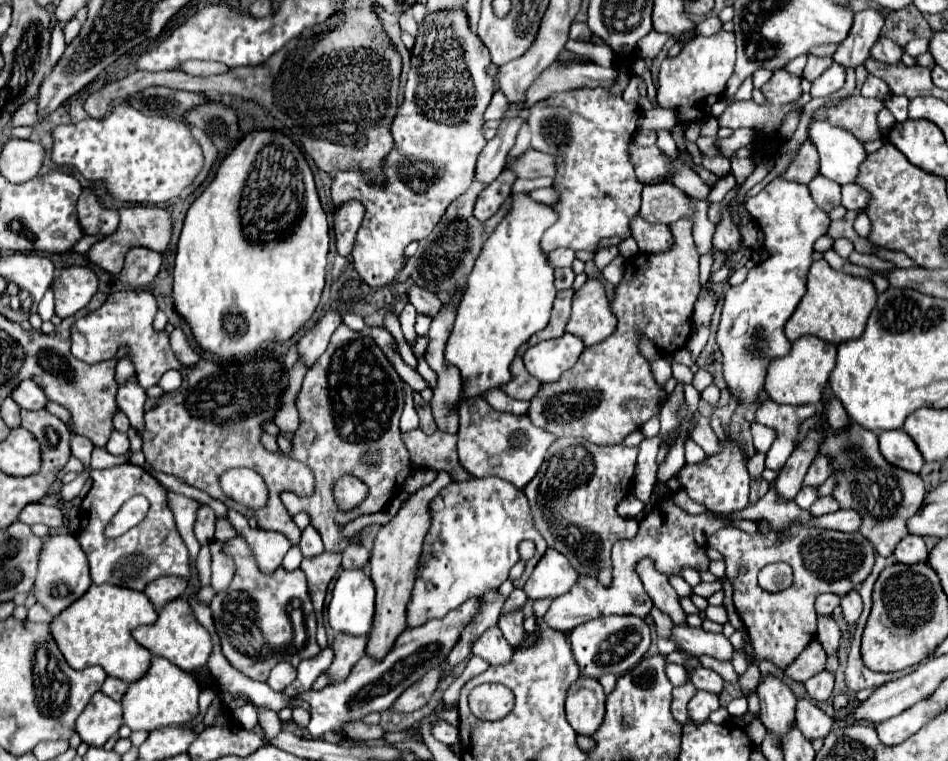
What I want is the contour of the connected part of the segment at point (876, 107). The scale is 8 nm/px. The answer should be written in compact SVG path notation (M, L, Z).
M849 96L839 106L823 106L813 112L811 120L827 120L829 124L851 132L859 142L879 140L883 134L877 124L877 114L883 108L883 100Z

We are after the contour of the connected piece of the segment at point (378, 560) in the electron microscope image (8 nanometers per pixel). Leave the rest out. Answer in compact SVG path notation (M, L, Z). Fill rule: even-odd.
M439 472L437 480L433 484L429 484L427 488L421 488L419 492L409 496L409 500L395 514L395 518L391 518L391 522L385 524L375 538L375 546L373 546L371 560L369 560L369 574L371 574L373 586L377 590L377 600L375 600L377 610L375 610L373 630L369 634L365 654L377 662L387 656L387 652L395 644L397 636L405 630L405 610L407 610L405 606L411 596L415 566L421 556L421 544L429 530L427 504L449 482L451 482L451 476L447 476L447 472Z

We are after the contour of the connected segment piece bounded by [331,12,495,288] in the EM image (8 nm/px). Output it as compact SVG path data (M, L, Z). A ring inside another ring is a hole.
M465 12L451 16L427 16L425 24L419 26L411 54L411 72L405 86L405 100L399 106L399 116L395 116L391 124L395 148L391 156L387 156L387 164L383 166L383 170L387 172L387 188L367 188L359 172L339 172L339 176L335 178L331 186L333 208L341 208L351 200L357 200L365 206L365 216L353 246L353 266L371 288L383 288L399 276L399 272L407 264L405 248L413 240L427 238L443 218L449 204L471 186L475 160L487 144L483 136L483 112L495 92L493 78L489 78L485 72L487 64L491 64L489 52L485 44L469 32Z

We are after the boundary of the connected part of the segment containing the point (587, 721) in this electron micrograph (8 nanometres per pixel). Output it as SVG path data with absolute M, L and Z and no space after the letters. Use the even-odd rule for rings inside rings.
M579 676L567 690L565 712L577 734L591 736L603 722L605 712L605 692L599 680L591 680L591 676Z

